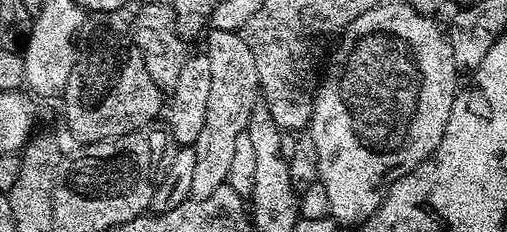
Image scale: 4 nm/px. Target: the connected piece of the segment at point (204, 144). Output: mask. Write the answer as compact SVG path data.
M212 30L207 36L206 55L210 58L210 107L206 110L206 127L202 129L202 134L198 134L198 142L194 145L196 158L192 196L197 200L210 198L214 190L228 182L234 146L239 136L247 133L250 114L260 96L258 66L254 66L254 50L248 45L247 39L240 32L226 30Z

